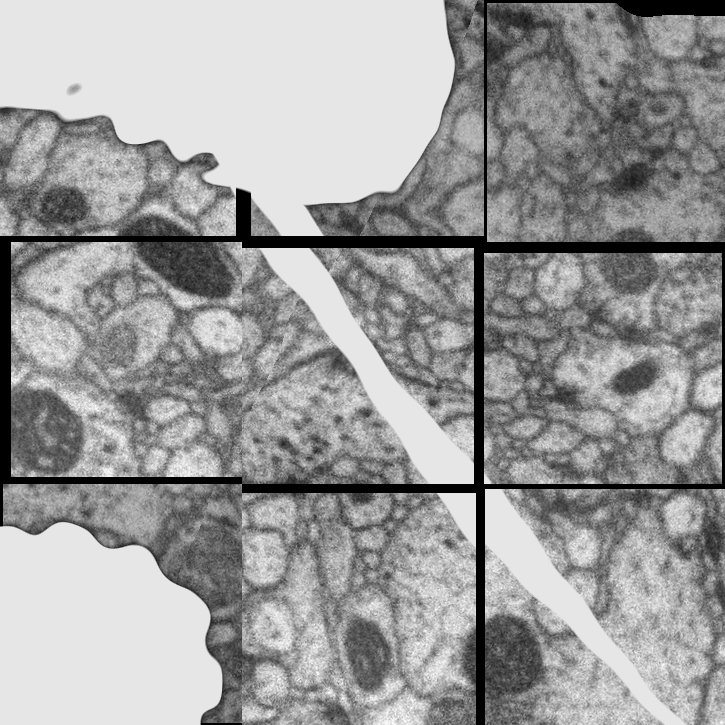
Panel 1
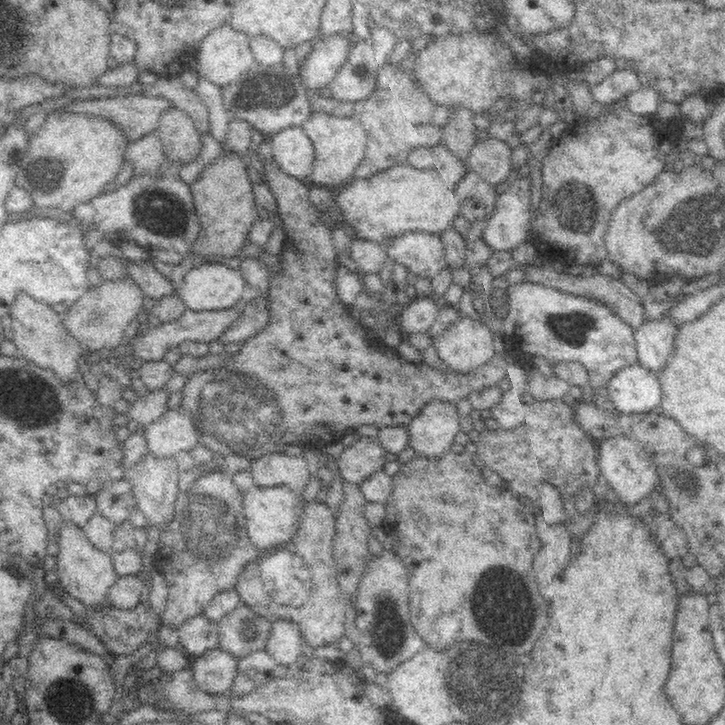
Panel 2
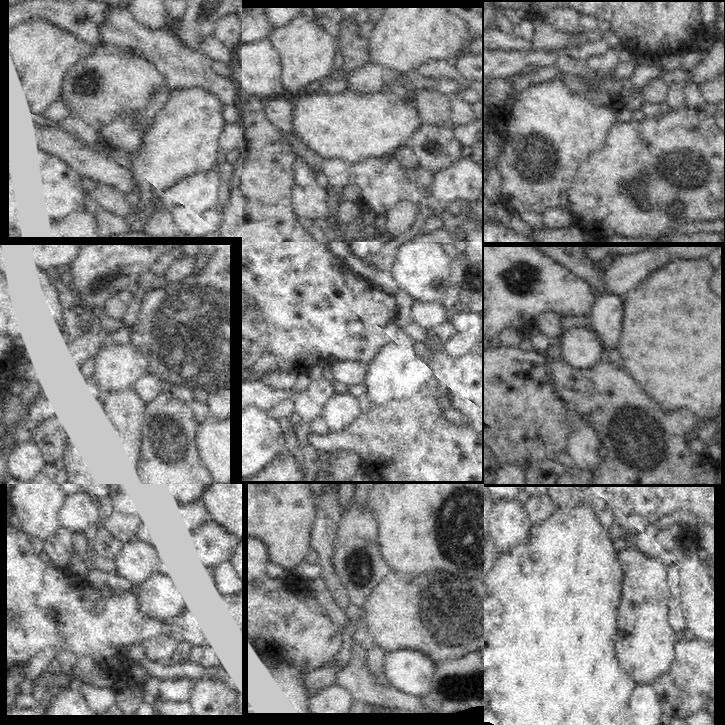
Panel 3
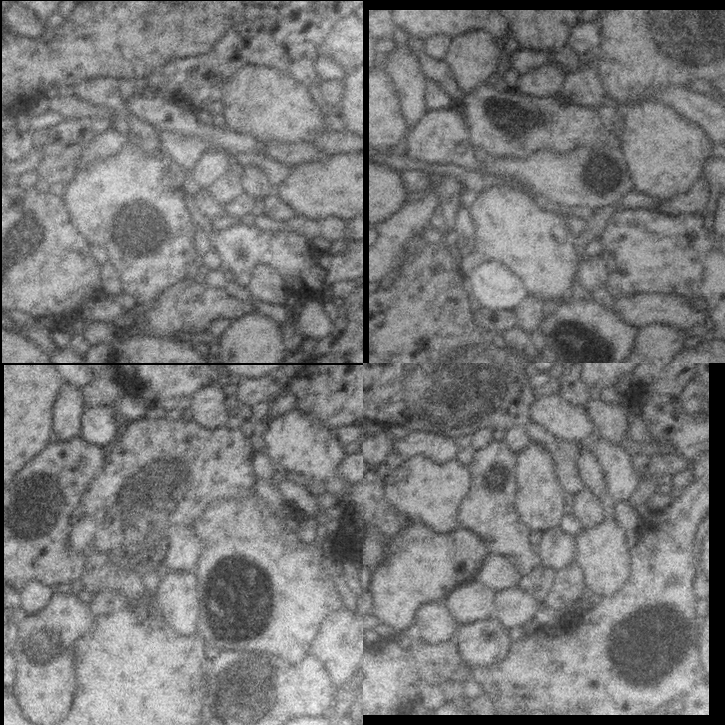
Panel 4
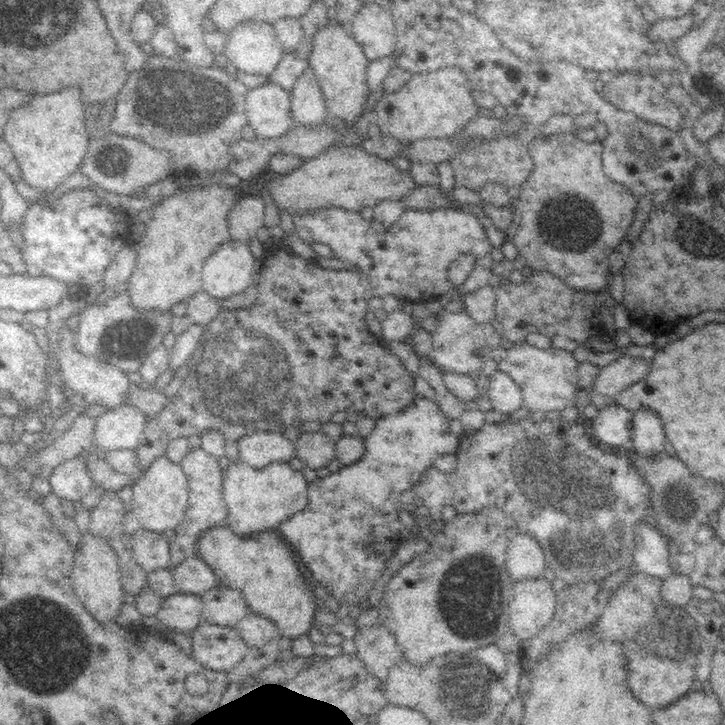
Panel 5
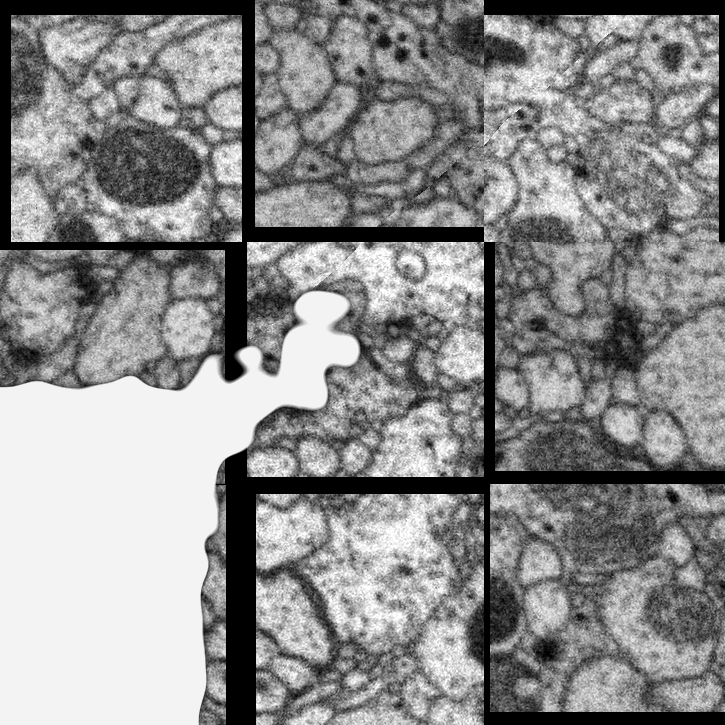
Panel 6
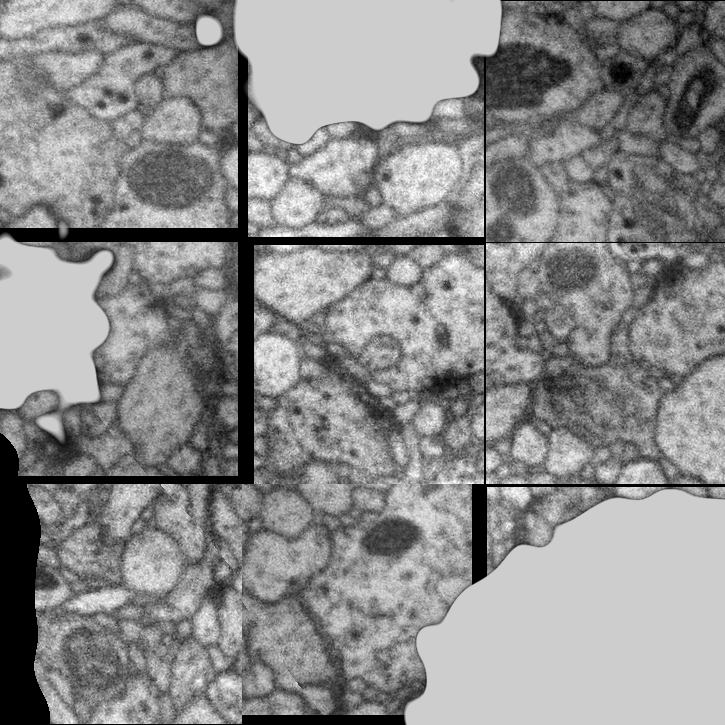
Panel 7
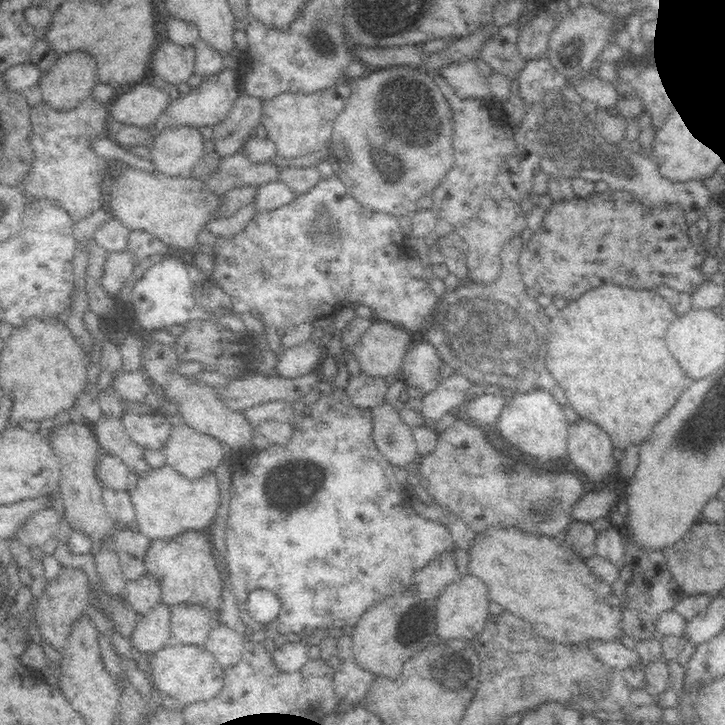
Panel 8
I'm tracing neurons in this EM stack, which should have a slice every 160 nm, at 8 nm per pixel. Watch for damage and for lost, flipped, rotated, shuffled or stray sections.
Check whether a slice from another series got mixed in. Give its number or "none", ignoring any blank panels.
none

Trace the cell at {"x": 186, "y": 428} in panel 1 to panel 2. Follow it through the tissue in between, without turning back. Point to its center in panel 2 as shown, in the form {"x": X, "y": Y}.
{"x": 153, "y": 406}

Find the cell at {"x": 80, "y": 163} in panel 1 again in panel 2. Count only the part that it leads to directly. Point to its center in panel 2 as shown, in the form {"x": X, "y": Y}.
{"x": 73, "y": 156}

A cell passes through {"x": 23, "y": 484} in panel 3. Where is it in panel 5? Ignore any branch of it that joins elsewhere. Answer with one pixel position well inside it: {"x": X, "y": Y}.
{"x": 96, "y": 575}

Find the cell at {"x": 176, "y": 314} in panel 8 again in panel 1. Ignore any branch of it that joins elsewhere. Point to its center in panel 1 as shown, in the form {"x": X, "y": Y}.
{"x": 218, "y": 332}

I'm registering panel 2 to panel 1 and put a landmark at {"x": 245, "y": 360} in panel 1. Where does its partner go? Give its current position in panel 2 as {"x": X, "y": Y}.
{"x": 257, "y": 293}

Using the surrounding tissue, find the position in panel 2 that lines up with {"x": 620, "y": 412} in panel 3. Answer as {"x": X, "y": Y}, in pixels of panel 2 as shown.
{"x": 663, "y": 463}

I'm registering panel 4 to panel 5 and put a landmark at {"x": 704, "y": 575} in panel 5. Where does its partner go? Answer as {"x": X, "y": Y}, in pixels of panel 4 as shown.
{"x": 13, "y": 583}

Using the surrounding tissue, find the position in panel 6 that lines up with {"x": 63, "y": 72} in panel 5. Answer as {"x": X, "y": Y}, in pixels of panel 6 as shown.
{"x": 38, "y": 139}

